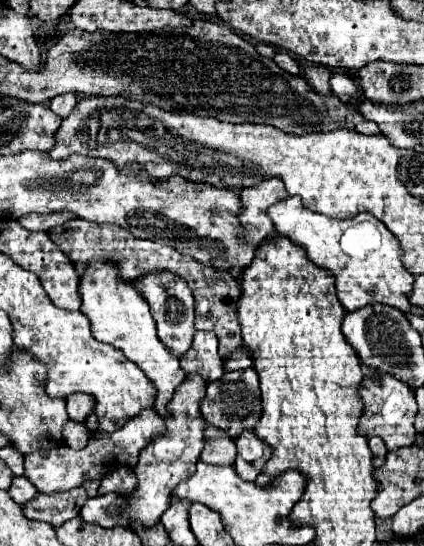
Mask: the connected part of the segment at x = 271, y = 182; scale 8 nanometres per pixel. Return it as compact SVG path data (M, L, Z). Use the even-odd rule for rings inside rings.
M267 177L259 183L241 189L241 215L243 235L251 243L259 243L267 239L269 233L275 231L271 219L267 217L267 207L277 203L277 199L285 197L287 191L279 177Z

